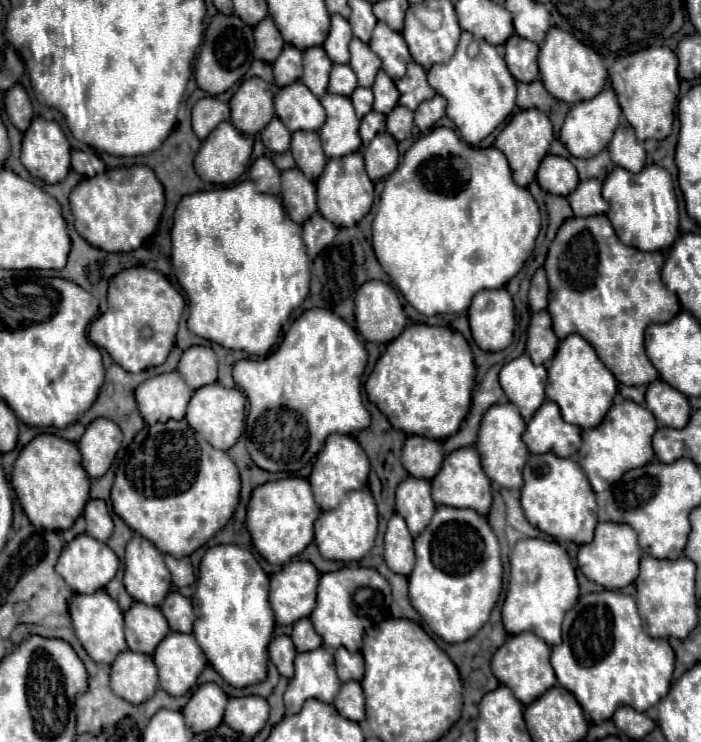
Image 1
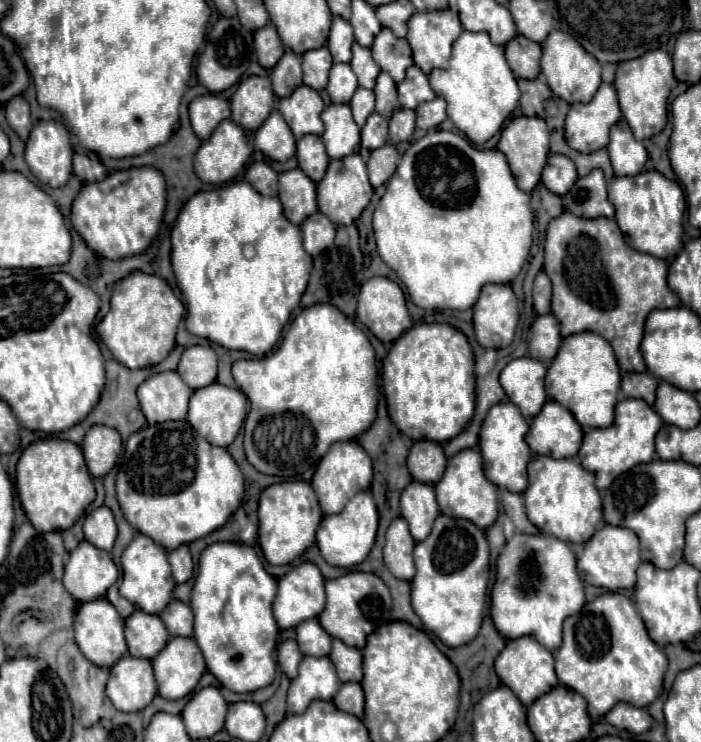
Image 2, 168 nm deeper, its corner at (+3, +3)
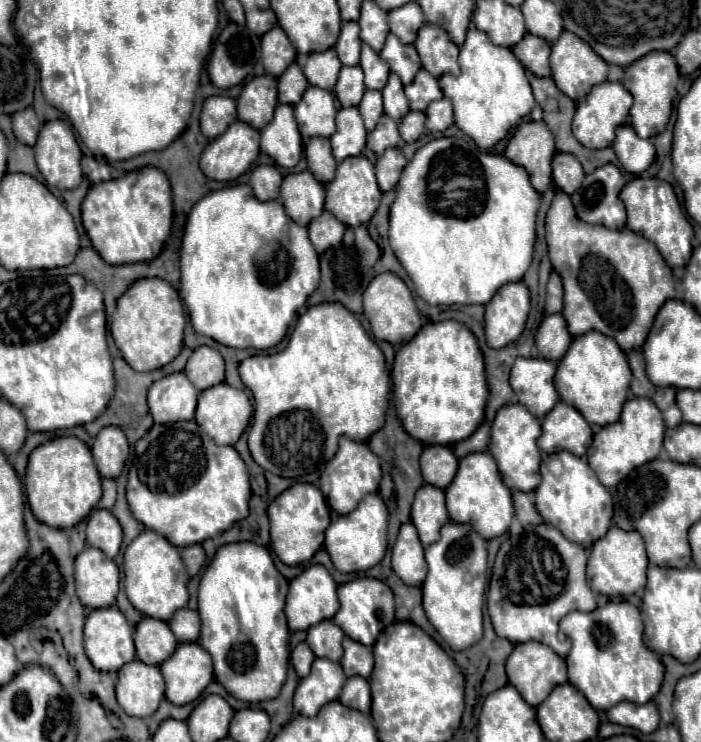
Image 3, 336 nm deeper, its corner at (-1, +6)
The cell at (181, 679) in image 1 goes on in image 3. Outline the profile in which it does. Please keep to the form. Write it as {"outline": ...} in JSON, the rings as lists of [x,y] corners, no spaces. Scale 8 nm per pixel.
{"outline":[[[179,643],[175,653],[161,663],[167,683],[165,697],[175,705],[193,703],[213,681],[211,657],[199,643]]]}

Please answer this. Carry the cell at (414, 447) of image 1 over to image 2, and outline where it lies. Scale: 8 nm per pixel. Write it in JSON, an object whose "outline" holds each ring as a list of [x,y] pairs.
{"outline":[[[427,440],[413,442],[407,456],[407,468],[415,480],[435,484],[443,476],[445,464],[447,458],[443,454],[441,444],[427,442]]]}

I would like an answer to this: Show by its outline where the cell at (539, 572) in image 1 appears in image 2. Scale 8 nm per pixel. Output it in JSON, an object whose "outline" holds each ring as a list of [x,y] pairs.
{"outline":[[[515,534],[497,558],[497,580],[491,592],[491,616],[499,634],[507,640],[533,636],[549,650],[561,644],[561,624],[567,616],[577,614],[585,604],[583,582],[577,574],[575,554],[571,548],[547,534]]]}

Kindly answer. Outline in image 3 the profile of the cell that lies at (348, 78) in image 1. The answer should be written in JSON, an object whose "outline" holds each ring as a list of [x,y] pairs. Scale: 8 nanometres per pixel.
{"outline":[[[359,65],[355,67],[341,67],[337,85],[335,85],[335,95],[341,103],[341,107],[355,107],[361,103],[365,91],[363,83],[363,71]]]}

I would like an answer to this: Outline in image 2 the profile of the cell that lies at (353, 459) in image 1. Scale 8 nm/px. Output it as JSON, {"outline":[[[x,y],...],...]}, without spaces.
{"outline":[[[335,442],[335,446],[331,446],[331,450],[321,458],[311,486],[319,498],[319,506],[323,510],[323,514],[337,514],[339,510],[343,510],[343,506],[349,502],[349,498],[353,498],[357,492],[367,490],[373,478],[373,468],[371,468],[371,458],[367,456],[367,452],[355,442]]]}

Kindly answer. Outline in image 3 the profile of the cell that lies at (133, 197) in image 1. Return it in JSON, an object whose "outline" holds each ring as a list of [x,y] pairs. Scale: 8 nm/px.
{"outline":[[[141,167],[119,179],[97,183],[83,199],[81,217],[93,247],[99,251],[105,263],[149,263],[161,253],[163,243],[171,233],[171,183],[157,167]]]}

